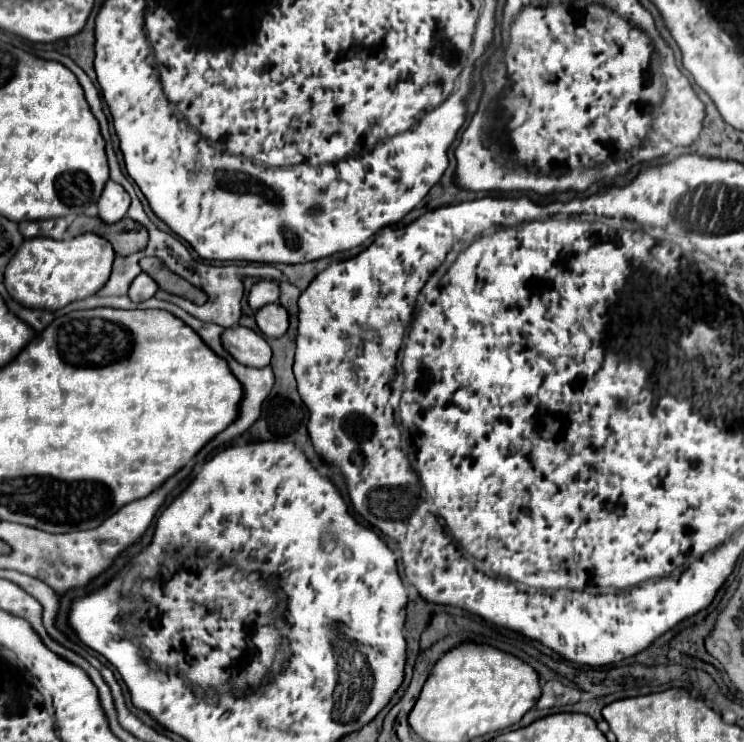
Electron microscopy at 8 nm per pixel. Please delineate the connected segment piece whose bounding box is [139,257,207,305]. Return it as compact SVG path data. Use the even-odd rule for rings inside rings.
M143 257L139 261L141 269L153 279L157 281L157 285L167 291L167 293L173 293L173 295L179 295L179 297L185 297L197 305L203 305L207 301L207 295L203 289L199 287L193 287L191 283L187 283L183 277L175 275L173 271L169 271L165 265L157 265L157 257Z

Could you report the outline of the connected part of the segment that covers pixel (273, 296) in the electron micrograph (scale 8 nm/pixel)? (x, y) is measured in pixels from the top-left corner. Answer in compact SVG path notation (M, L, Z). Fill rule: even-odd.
M257 281L247 297L247 303L253 311L261 309L263 305L275 303L279 299L279 285L275 281Z

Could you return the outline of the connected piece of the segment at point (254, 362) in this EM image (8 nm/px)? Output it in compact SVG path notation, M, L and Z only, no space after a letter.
M229 327L221 335L223 349L241 365L267 367L271 361L271 349L263 335L249 327Z

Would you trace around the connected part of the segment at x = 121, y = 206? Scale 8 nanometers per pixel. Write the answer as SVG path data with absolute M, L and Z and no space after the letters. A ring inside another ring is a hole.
M107 181L105 189L103 189L103 195L97 203L99 207L99 217L101 221L105 223L117 223L119 219L123 219L127 215L127 209L131 205L131 199L129 199L129 193L115 181Z

